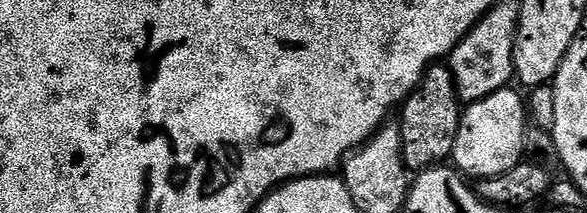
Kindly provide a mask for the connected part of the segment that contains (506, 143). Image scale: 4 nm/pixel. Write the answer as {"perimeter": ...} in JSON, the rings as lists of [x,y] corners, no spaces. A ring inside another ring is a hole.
{"perimeter":[[[515,87],[502,89],[485,99],[470,102],[462,110],[463,118],[457,131],[457,143],[450,156],[454,168],[460,174],[468,178],[475,177],[474,179],[496,177],[508,173],[524,160],[529,109],[525,104],[524,94],[522,97],[518,91],[520,92]]]}

